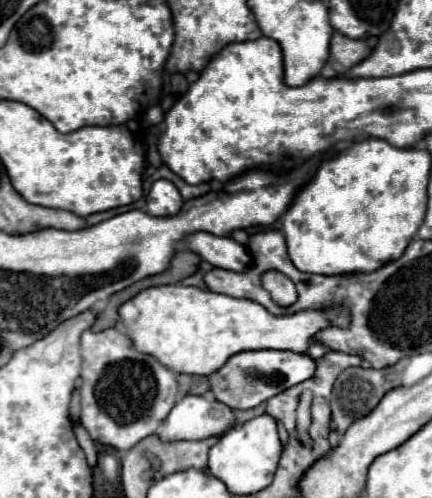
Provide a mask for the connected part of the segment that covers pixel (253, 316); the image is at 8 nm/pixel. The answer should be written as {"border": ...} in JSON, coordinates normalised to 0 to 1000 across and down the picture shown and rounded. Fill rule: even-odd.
{"border":[[[426,572],[347,576],[273,616],[273,649],[296,661],[306,697],[352,713],[403,749],[486,753],[505,745],[528,717],[556,705],[667,701],[704,709],[722,673],[755,653],[806,653],[806,629],[792,616],[750,624],[694,624],[662,637],[634,637],[606,612],[579,600],[542,600],[481,580]]]}

